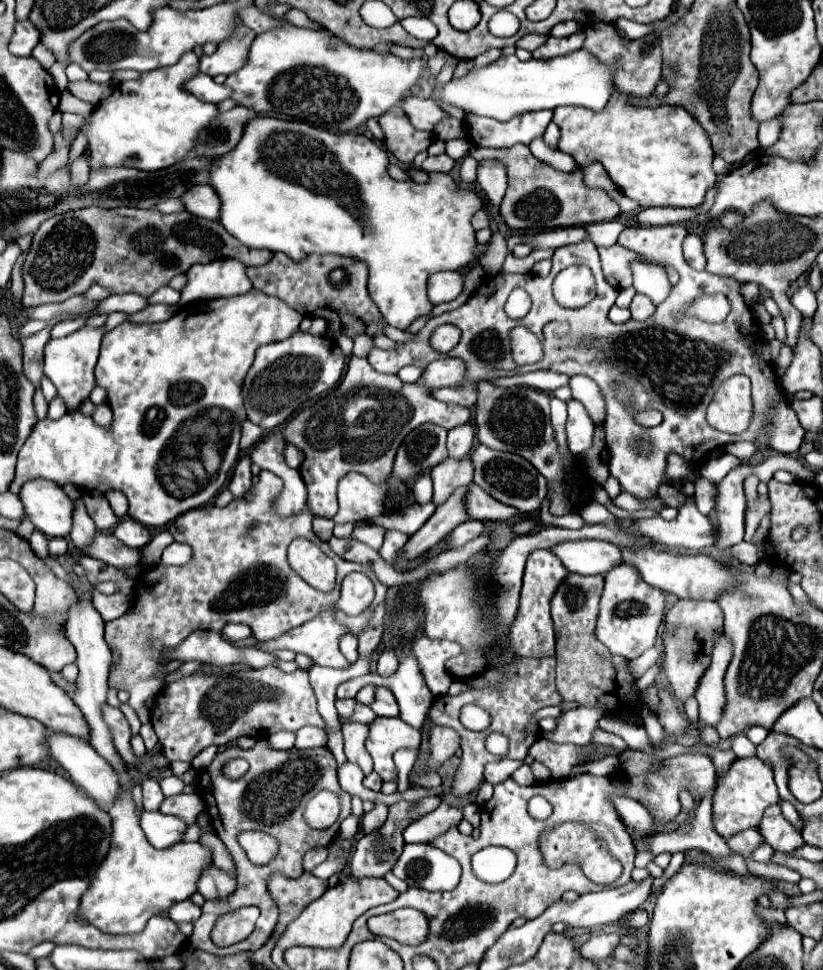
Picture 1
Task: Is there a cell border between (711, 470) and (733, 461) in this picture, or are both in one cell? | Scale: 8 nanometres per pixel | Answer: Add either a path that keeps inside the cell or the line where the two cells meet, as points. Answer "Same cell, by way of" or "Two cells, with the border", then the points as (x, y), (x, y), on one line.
Same cell, by way of (722, 466)

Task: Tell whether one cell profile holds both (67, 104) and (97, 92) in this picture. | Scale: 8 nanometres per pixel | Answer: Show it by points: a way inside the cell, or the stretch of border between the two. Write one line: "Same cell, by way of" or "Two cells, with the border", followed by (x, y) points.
Two cells, with the border (68, 89), (68, 91), (74, 97), (79, 98), (79, 100), (88, 102), (88, 104), (92, 104), (94, 108)

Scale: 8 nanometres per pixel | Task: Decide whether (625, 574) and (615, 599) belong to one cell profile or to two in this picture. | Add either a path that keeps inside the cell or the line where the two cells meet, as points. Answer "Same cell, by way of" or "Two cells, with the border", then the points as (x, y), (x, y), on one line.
Same cell, by way of (611, 595)

